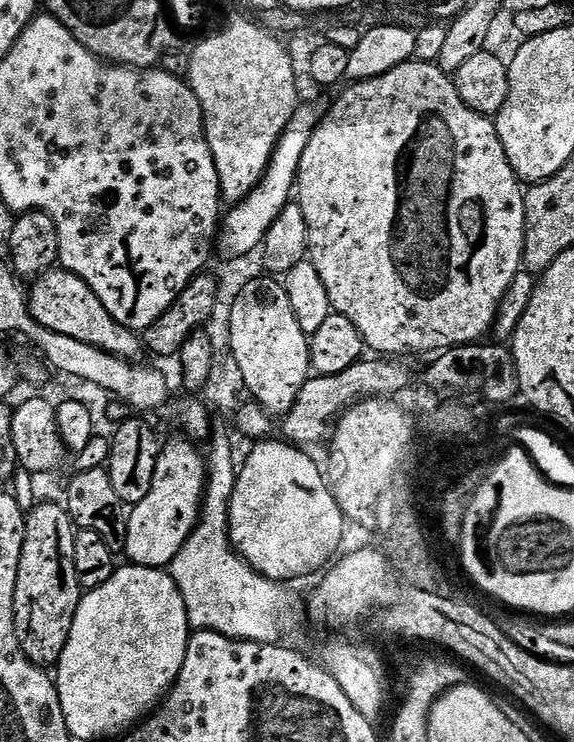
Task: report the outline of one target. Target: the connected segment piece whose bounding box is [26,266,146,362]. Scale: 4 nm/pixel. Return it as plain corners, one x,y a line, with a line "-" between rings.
57,266
50,272
41,272
30,285
32,289
26,292
29,314
47,330
78,339
122,360
136,362
141,359
140,355
145,355
143,339
133,329
118,323
82,278

